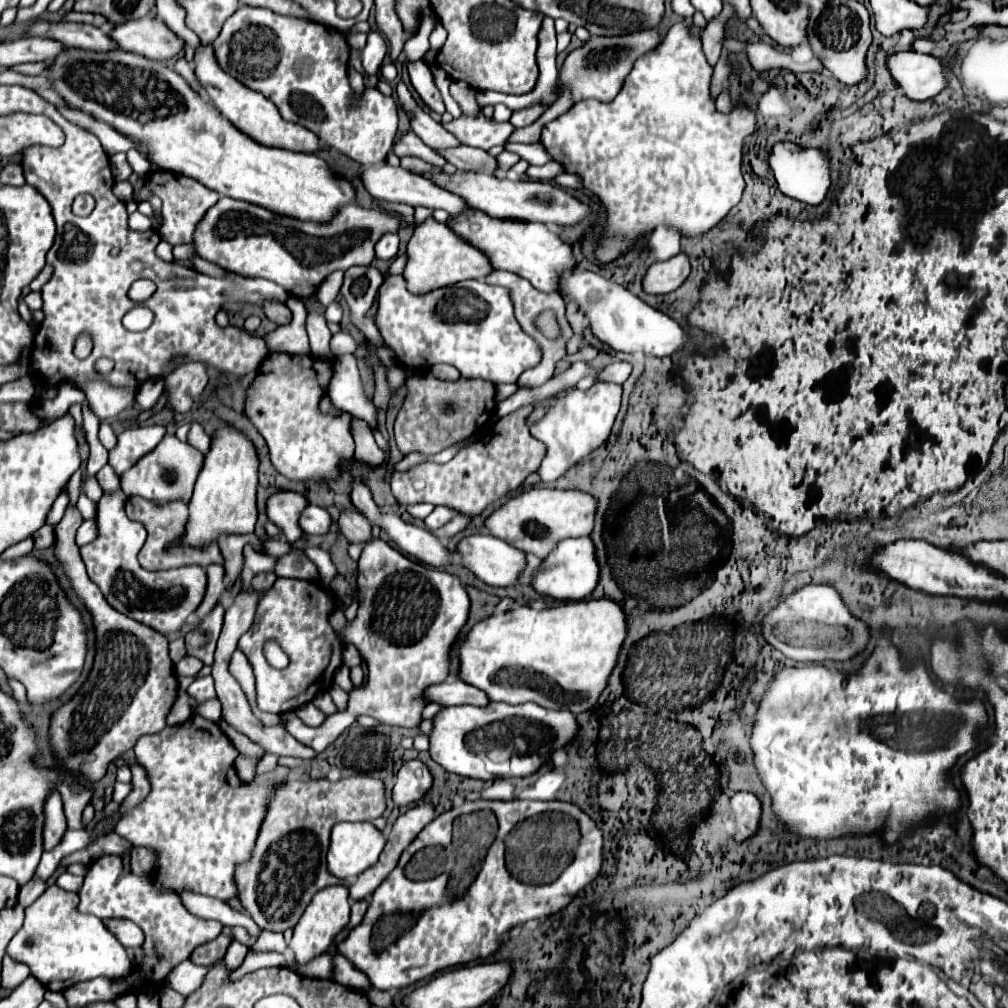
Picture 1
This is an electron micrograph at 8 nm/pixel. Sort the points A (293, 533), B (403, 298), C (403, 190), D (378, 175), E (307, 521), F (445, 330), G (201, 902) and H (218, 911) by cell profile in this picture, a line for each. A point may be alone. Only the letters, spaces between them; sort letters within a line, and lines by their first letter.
A
B F
C D
E
G H

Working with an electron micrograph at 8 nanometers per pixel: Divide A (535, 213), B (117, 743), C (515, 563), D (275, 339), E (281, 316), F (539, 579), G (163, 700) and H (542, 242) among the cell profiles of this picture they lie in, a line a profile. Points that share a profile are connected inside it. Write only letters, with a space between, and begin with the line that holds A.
A
B G
C
D
E
F
H

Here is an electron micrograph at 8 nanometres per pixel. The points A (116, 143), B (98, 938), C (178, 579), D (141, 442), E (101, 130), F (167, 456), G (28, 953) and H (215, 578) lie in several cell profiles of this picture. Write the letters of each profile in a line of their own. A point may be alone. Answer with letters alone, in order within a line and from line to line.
A E
B G
C
D
F
H

